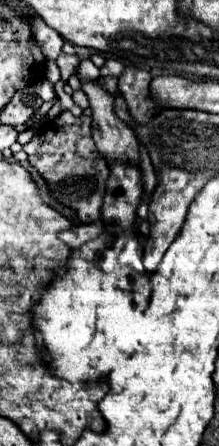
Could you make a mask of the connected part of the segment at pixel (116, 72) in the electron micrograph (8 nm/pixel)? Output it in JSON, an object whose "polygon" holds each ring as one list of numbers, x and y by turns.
{"polygon":[[106,60,106,64,100,68,100,76,120,76,122,74,122,62,118,60]]}

